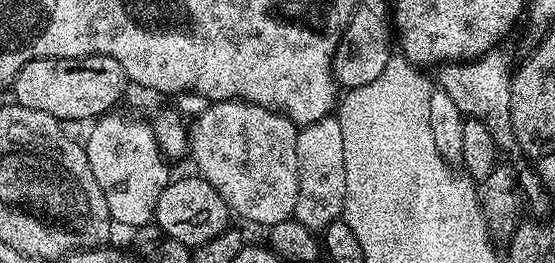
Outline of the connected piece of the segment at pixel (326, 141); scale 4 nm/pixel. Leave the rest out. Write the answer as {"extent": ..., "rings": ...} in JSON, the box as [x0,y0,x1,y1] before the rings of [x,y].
{"extent":[294,115,346,230],"rings":[[[335,115],[323,116],[321,120],[303,125],[296,134],[296,157],[298,158],[298,194],[294,218],[313,230],[323,230],[331,220],[341,219],[346,202],[346,154],[342,150],[342,126]]]}

